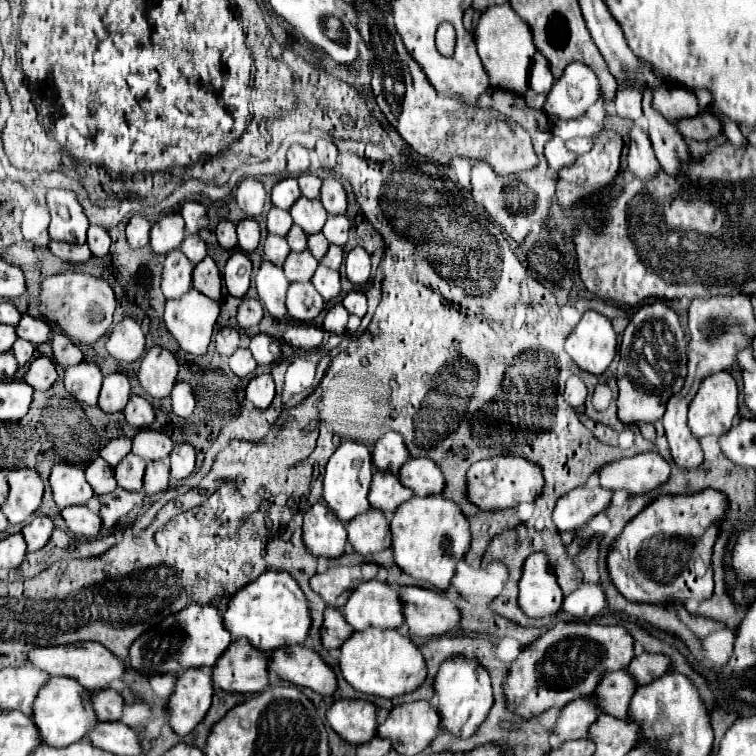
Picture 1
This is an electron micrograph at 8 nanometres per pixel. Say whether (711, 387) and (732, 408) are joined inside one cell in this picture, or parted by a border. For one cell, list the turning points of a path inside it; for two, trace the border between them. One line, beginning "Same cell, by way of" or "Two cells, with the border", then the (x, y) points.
Same cell, by way of (721, 398)

